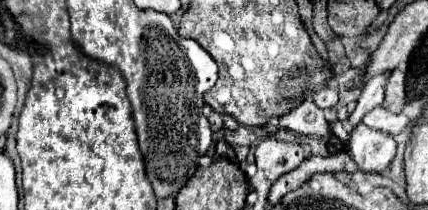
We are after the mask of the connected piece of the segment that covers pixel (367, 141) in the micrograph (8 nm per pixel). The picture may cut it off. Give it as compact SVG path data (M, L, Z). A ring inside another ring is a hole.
M360 123L352 131L350 155L362 173L382 173L390 167L396 155L396 143L392 135L374 131Z

